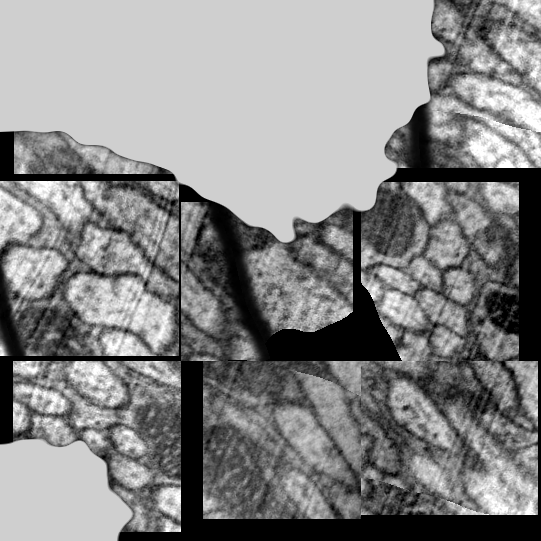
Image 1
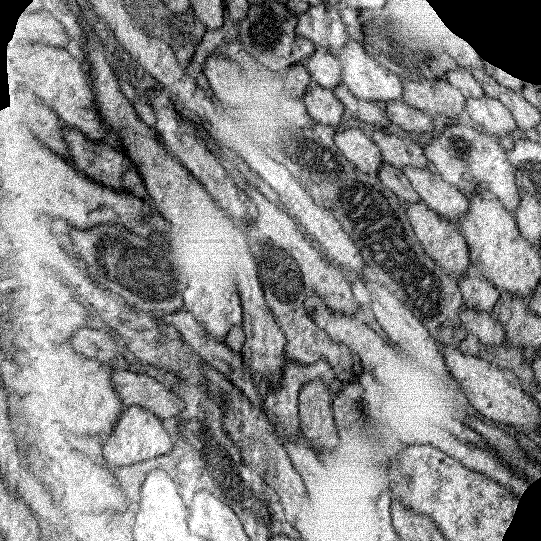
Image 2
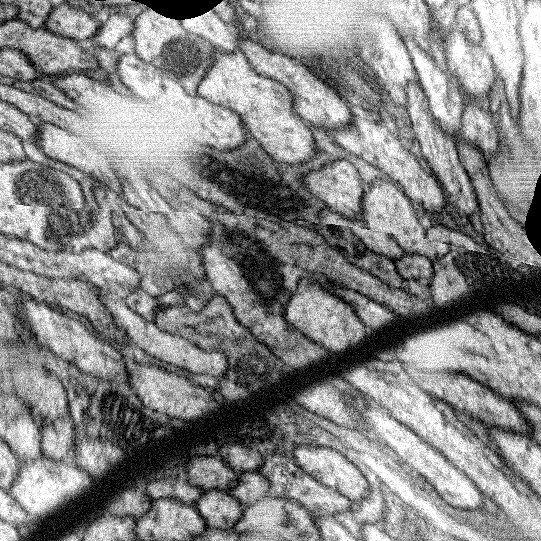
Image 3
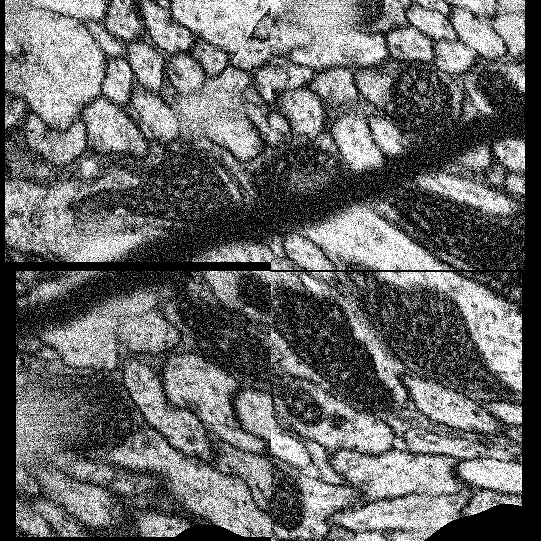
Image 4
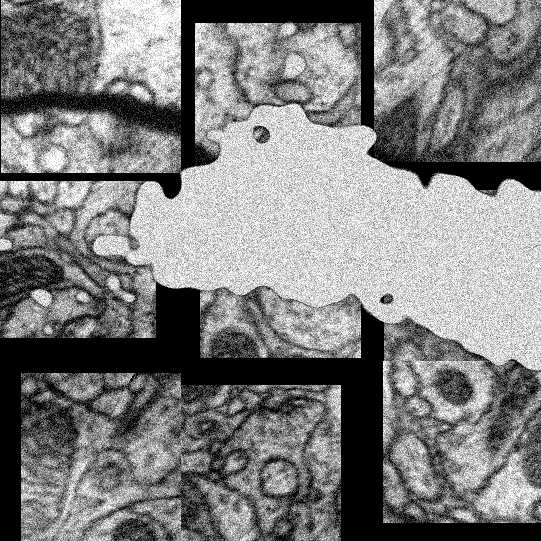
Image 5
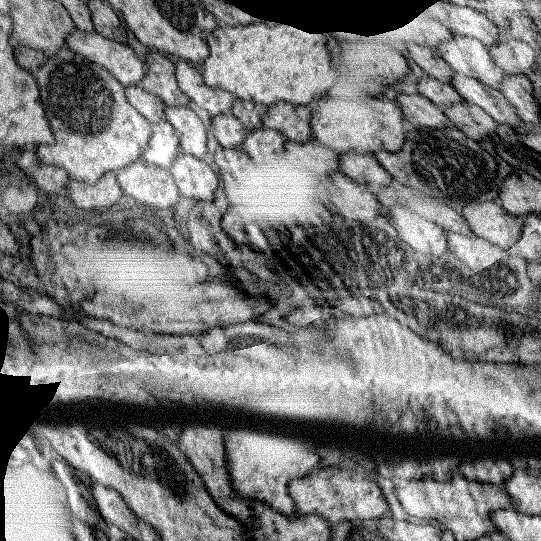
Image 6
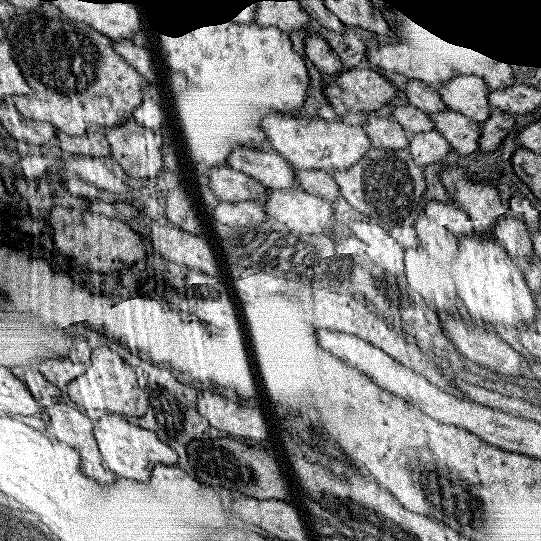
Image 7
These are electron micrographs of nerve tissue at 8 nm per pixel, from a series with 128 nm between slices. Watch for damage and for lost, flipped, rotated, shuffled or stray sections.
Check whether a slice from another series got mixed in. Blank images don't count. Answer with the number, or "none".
5

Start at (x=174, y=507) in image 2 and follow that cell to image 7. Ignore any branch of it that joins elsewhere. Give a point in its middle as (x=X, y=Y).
(x=131, y=452)

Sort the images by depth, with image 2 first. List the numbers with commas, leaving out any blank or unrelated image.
2, 3, 1, 4, 6, 7

